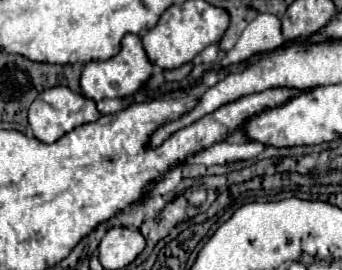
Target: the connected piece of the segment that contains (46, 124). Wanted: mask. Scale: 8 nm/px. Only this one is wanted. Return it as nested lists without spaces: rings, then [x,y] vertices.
[[[68,87],[46,89],[36,97],[36,101],[30,105],[30,111],[28,111],[28,123],[34,131],[34,137],[42,143],[54,143],[62,135],[70,133],[74,127],[94,123],[98,119],[100,119],[100,113],[96,109],[96,103],[92,99],[82,97],[80,93],[72,93]]]

